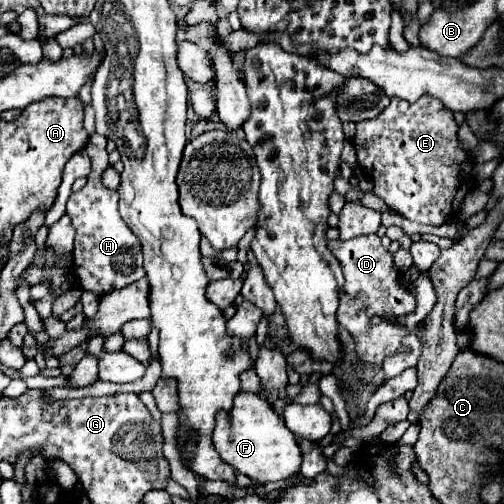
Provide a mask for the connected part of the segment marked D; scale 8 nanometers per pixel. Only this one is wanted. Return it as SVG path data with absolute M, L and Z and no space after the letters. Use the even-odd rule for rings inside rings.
M364 235L348 241L328 241L328 247L342 263L346 277L336 319L340 327L350 331L356 343L358 359L366 367L380 367L388 355L394 355L402 349L402 341L408 335L408 329L400 325L398 319L416 311L416 297L408 291L402 273L396 269L390 251L382 247L378 235ZM370 315L380 315L382 321L372 325Z

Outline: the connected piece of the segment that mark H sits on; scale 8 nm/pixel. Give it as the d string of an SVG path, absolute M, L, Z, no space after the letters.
M92 135L86 145L86 153L92 159L92 173L88 175L88 183L80 191L70 195L68 207L66 207L66 213L72 219L72 225L76 229L72 267L82 289L90 289L100 295L106 295L112 289L120 289L142 279L146 273L142 269L140 241L128 229L128 225L120 219L116 191L110 191L100 181L102 171L108 167L106 137Z

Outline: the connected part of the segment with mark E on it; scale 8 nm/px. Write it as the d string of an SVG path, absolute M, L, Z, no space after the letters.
M422 95L416 103L404 103L404 99L392 97L390 105L378 117L356 123L352 145L356 147L358 165L374 183L374 195L378 195L390 209L404 215L406 219L438 227L448 217L458 213L464 195L474 187L476 181L470 157L462 151L456 133L458 123L454 121L452 111L448 111L440 99Z

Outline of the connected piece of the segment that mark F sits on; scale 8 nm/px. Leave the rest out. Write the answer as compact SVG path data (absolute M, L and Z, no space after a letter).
M240 391L234 399L232 411L220 411L220 415L216 415L212 443L228 465L254 481L280 481L300 471L302 459L294 433L286 429L282 417L274 413L270 401L264 401L256 393Z

